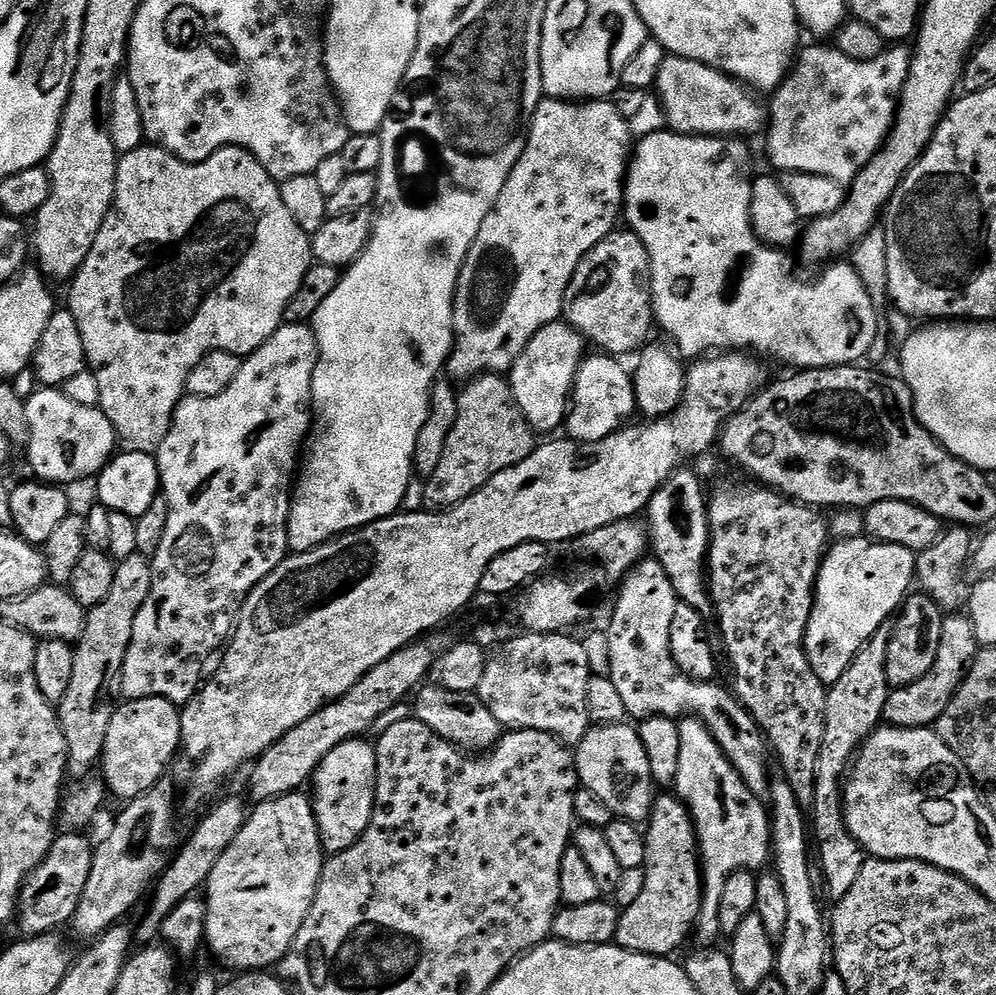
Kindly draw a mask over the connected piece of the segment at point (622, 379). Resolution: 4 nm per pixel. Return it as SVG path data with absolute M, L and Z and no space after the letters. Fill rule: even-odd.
M607 354L585 355L576 371L576 382L572 386L570 407L566 417L567 435L578 444L598 442L610 434L620 431L636 412L636 399L632 385L632 373L623 368L617 357Z

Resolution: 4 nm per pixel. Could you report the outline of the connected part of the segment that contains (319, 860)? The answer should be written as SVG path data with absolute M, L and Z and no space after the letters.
M303 791L256 804L208 879L207 950L241 973L275 969L293 951L325 859L312 801Z

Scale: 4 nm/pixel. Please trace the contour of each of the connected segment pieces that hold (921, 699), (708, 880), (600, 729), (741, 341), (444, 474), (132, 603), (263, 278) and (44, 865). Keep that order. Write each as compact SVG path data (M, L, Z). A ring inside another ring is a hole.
M945 615L942 622L942 642L938 642L938 658L934 666L930 666L930 674L926 674L926 678L918 678L918 682L910 686L889 691L884 720L894 728L927 728L935 725L942 710L950 706L950 698L954 698L956 691L962 686L977 651L974 626L970 626L967 615Z
M684 718L679 721L682 751L678 753L678 774L674 792L681 803L692 815L693 826L696 828L696 840L699 844L699 857L703 873L703 900L700 915L694 925L694 940L700 946L715 945L715 940L722 936L718 922L718 906L722 902L722 886L726 878L741 870L760 870L764 863L769 863L772 854L772 826L769 813L762 803L761 797L755 796L744 785L744 779L734 770L734 766L726 758L726 754L714 742L708 733L708 727L695 718Z
M628 722L618 724L601 724L589 727L589 730L579 744L575 745L576 775L582 788L596 796L612 812L618 820L630 820L633 822L647 821L652 813L654 801L654 781L650 774L650 758L646 758L646 746L642 746L642 738L635 727Z
M665 130L649 136L639 137L635 141L630 163L626 168L624 178L624 207L623 219L628 219L627 227L646 246L646 254L652 271L652 314L658 328L661 328L667 339L678 349L681 357L703 358L709 354L719 354L725 350L751 350L761 357L769 356L772 360L781 360L789 364L789 369L803 370L806 368L841 368L844 364L859 365L860 360L872 348L876 340L876 314L878 307L871 301L870 294L859 275L848 262L832 262L823 269L824 272L817 280L799 280L792 273L792 264L785 253L779 248L770 248L756 239L752 232L752 223L748 213L750 202L750 175L752 156L743 139L726 136L685 136L678 132Z
M503 375L472 377L459 389L456 401L458 414L454 418L454 430L450 430L450 438L446 438L446 450L442 450L442 458L438 462L438 467L434 469L434 474L423 481L423 507L428 510L447 510L455 504L461 504L466 498L470 498L470 494L482 490L482 486L486 486L486 482L490 482L494 474L502 474L502 470L518 466L518 462L530 458L530 454L538 446L532 427L518 410L511 383Z
M135 552L130 554L130 558L117 563L110 594L106 594L98 606L87 609L82 638L74 645L70 690L66 690L66 698L62 698L58 705L62 734L68 747L69 777L87 777L91 773L88 771L99 765L100 757L104 754L106 730L110 730L110 718L118 707L114 693L118 688L126 650L130 650L130 638L134 638L134 618L138 618L138 610L142 610L142 602L150 598L151 585L152 561L142 553Z
M142 146L138 150L130 150L123 153L116 161L116 193L112 199L112 208L106 214L106 222L102 222L102 230L98 230L98 238L94 238L94 246L90 246L90 254L86 254L86 262L82 262L82 266L76 271L76 275L70 281L72 289L68 292L68 304L66 304L67 311L74 314L74 322L78 322L78 331L82 334L82 346L86 346L87 371L92 372L94 378L98 378L98 398L100 399L98 407L106 414L106 418L110 418L110 422L116 431L119 447L125 452L150 452L153 454L160 449L172 425L172 416L186 395L190 370L194 370L194 366L198 366L198 362L202 362L202 358L206 358L206 354L211 352L226 350L235 356L247 358L251 352L262 347L284 324L286 306L290 306L294 294L298 294L298 286L302 286L302 278L306 278L306 270L310 270L313 263L312 241L309 233L304 232L302 226L298 226L298 222L294 222L294 217L291 216L290 210L286 210L286 202L282 202L280 184L277 180L264 169L262 162L258 162L255 156L251 156L246 149L219 148L210 158L200 160L197 164L189 164L186 160L179 160L178 157L170 154L165 148L157 148L155 146Z
M68 830L57 835L46 858L28 875L28 881L20 890L18 924L20 920L20 928L24 931L21 933L25 937L47 936L71 921L78 910L82 890L86 890L86 878L90 878L93 855L93 841L88 841L79 831Z

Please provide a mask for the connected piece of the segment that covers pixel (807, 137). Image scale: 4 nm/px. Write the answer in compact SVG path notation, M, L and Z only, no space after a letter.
M904 46L889 47L870 62L854 62L835 47L799 49L798 55L784 81L771 93L772 108L766 112L768 132L768 160L777 173L801 172L818 174L842 185L849 185L884 145L884 139L896 118L896 105L900 91L908 77L911 51Z

